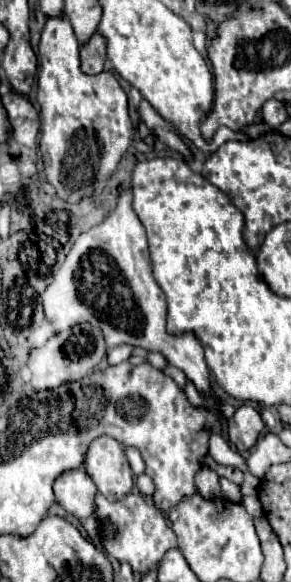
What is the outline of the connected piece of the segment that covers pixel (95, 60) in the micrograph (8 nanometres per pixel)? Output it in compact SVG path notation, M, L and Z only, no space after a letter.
M99 33L91 35L91 39L85 45L81 45L81 69L85 73L95 75L105 69L105 61L107 61L105 47L107 47L107 41Z

